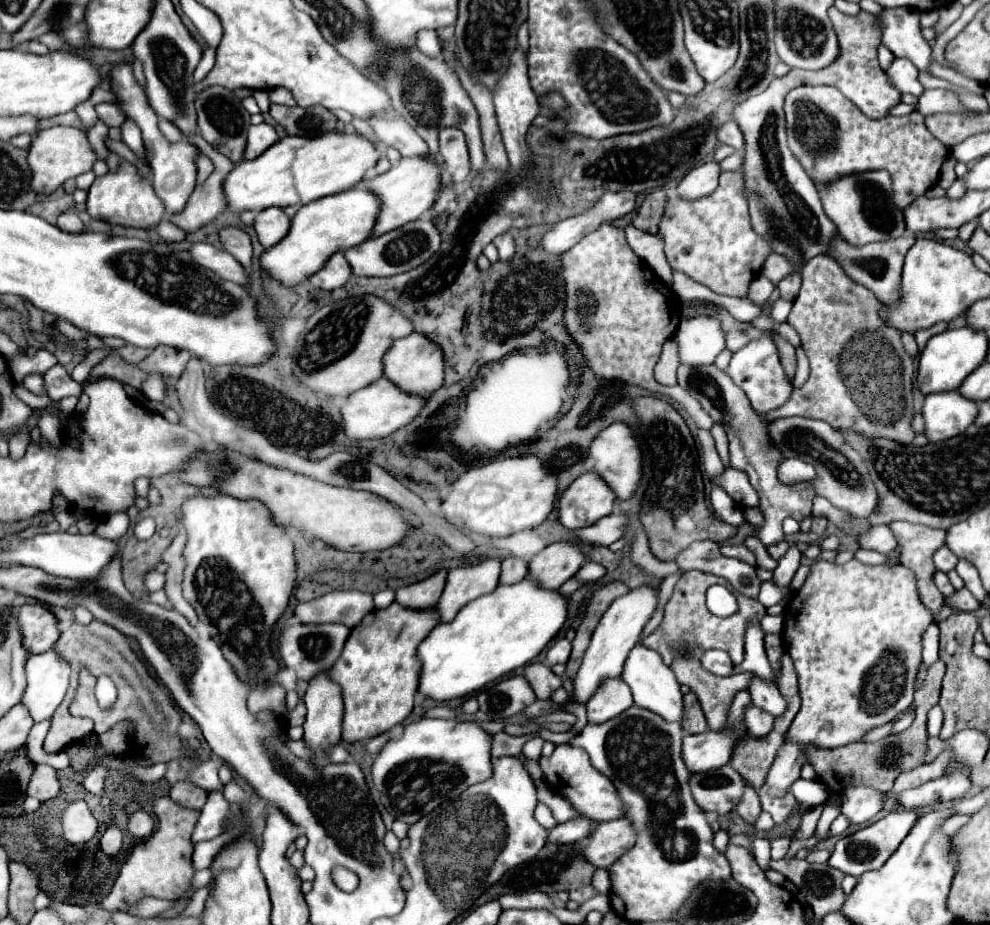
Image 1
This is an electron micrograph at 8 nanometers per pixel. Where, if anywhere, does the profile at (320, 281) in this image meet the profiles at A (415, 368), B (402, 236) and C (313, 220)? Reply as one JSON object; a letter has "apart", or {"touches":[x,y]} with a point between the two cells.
{"A":"apart","B":{"touches":[347,261]},"C":{"touches":[325,262]}}

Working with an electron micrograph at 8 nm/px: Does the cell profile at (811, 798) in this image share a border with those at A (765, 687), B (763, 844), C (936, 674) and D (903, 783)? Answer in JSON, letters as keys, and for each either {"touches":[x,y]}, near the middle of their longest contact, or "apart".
{"A":"apart","B":"apart","C":{"touches":[824,784]},"D":"apart"}

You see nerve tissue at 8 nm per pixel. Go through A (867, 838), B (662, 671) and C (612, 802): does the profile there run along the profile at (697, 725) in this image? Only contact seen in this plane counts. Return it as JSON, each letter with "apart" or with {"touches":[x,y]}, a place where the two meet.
{"A":"apart","B":{"touches":[683,708]},"C":"apart"}

